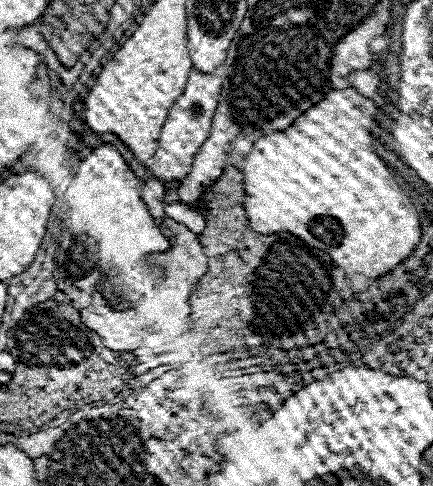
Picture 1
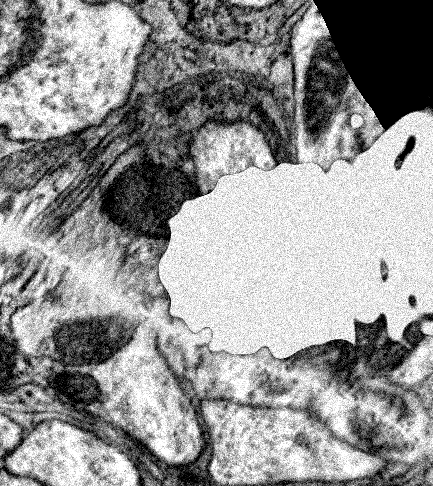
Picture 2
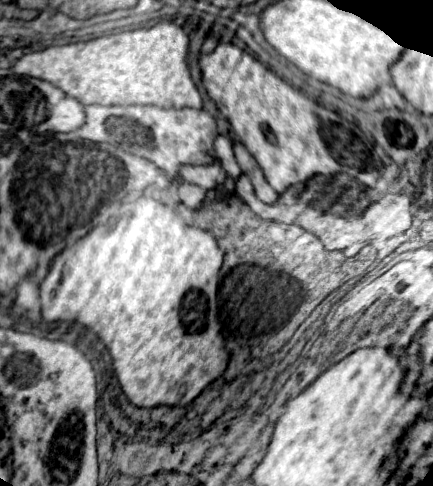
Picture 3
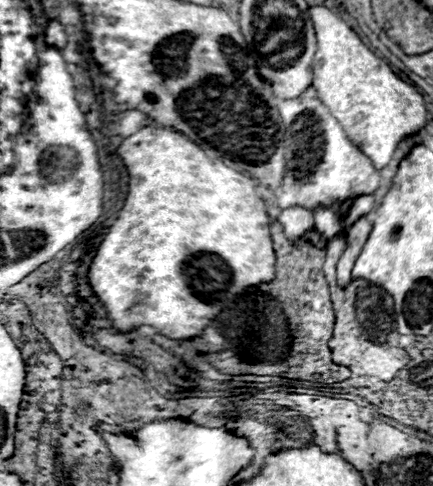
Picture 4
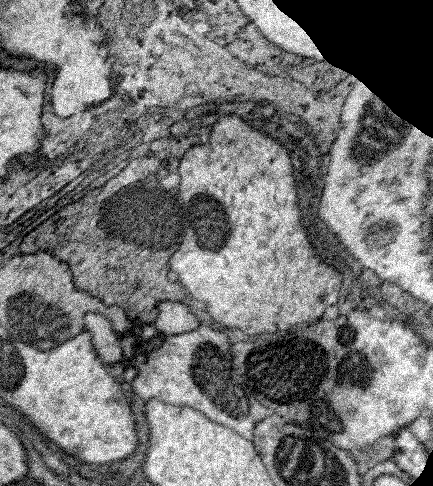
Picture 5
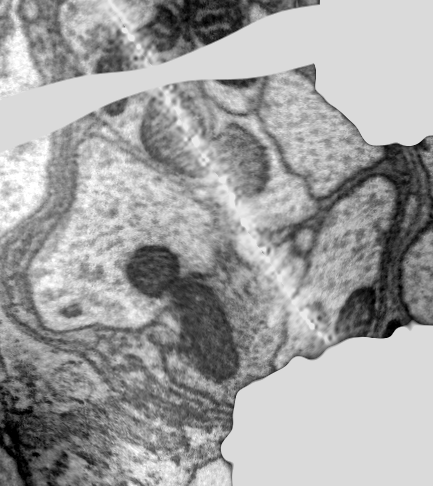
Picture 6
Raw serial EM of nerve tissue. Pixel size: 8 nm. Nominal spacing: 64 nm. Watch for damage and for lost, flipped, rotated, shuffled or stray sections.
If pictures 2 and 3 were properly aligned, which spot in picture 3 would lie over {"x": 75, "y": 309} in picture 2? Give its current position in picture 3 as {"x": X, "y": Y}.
{"x": 342, "y": 226}

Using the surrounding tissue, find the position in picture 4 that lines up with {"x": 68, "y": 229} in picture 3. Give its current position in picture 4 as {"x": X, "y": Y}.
{"x": 193, "y": 128}

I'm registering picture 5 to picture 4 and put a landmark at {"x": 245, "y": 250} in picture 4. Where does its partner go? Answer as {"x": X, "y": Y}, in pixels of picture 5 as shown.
{"x": 208, "y": 273}

